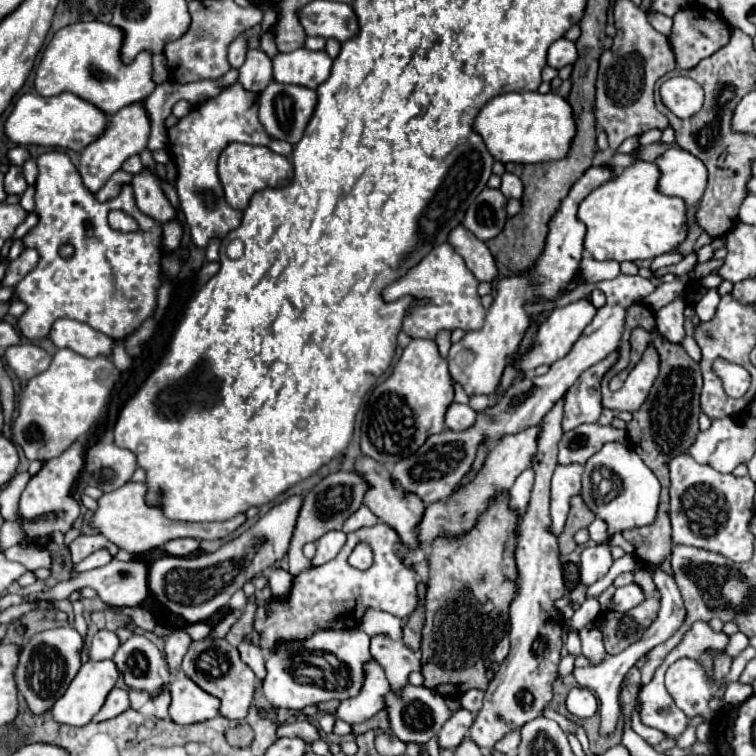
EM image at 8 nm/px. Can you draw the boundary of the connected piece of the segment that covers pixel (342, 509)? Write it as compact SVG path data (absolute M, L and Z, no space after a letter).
M338 470L338 472L332 472L326 478L322 478L306 494L304 504L302 504L302 510L300 510L300 516L298 516L296 530L294 530L290 548L288 548L288 558L290 558L290 568L288 570L290 570L292 576L296 576L302 570L310 568L310 560L302 554L302 544L316 542L328 530L334 530L334 528L340 530L342 524L344 524L344 520L362 506L366 488L370 488L370 484L366 484L366 480L364 480L364 476L360 472L352 472L352 470L350 472L344 472L344 470Z

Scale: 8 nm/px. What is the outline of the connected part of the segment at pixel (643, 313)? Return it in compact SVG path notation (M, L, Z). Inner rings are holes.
M634 304L628 308L626 330L632 332L632 328L636 328L636 326L642 326L646 330L650 330L654 326L654 312L644 304Z

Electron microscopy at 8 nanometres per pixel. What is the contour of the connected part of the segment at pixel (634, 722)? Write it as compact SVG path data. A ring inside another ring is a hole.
M636 700L634 705L632 718L630 718L630 726L632 726L632 730L634 730L638 736L642 736L650 746L656 746L658 742L664 740L664 734L662 734L660 730L642 724L642 720L640 720L640 704L638 700Z

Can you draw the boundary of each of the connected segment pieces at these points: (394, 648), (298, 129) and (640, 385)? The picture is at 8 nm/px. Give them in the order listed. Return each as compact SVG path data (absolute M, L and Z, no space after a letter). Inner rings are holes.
M374 636L370 652L376 658L376 662L384 668L386 678L394 692L402 692L402 688L408 684L408 676L412 672L420 672L422 668L420 654L406 648L402 640Z
M272 80L266 86L266 90L260 94L258 116L270 136L274 136L278 140L288 140L290 144L296 144L302 138L306 124L310 122L310 116L314 114L316 104L318 104L318 96L314 90L310 90L306 86L296 86L296 84L278 84L276 80Z
M648 346L646 352L642 354L642 360L630 372L630 376L626 378L620 390L616 392L602 390L604 408L618 410L618 412L622 410L636 412L646 402L646 396L650 394L656 376L658 376L658 352L654 346Z

